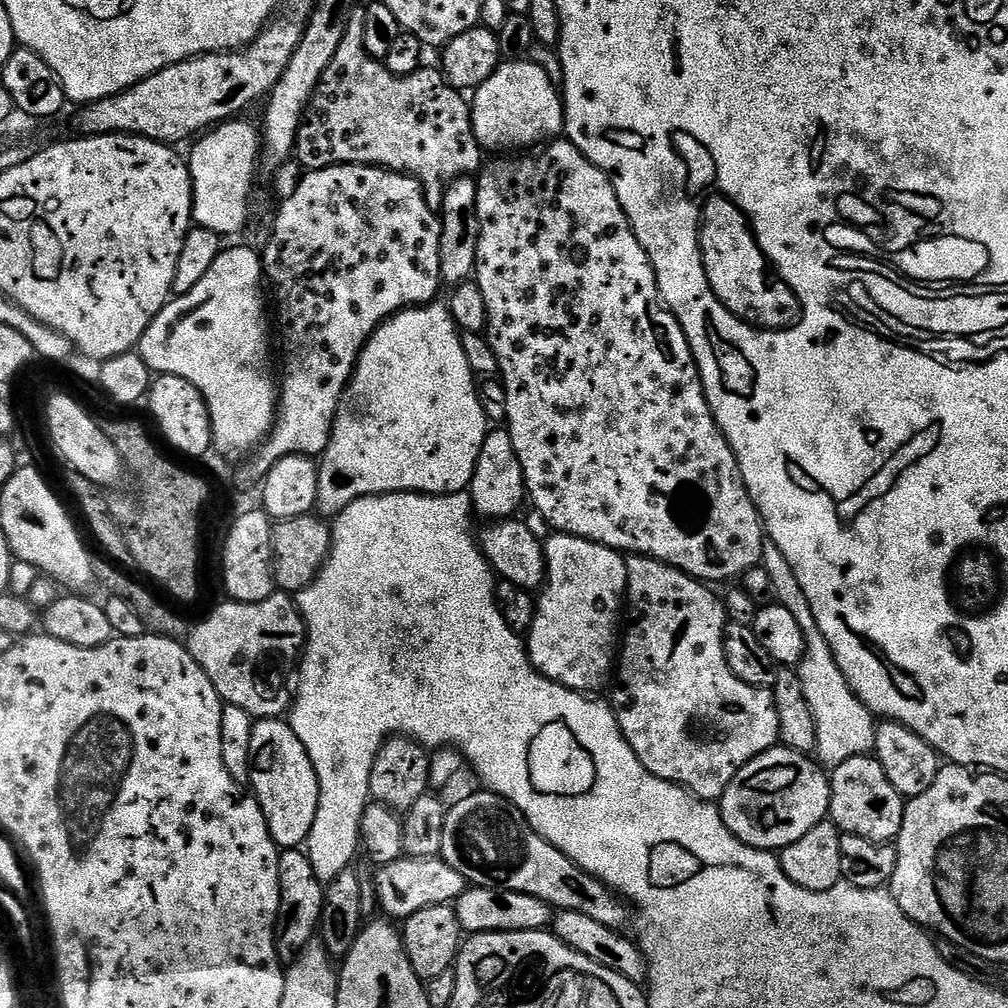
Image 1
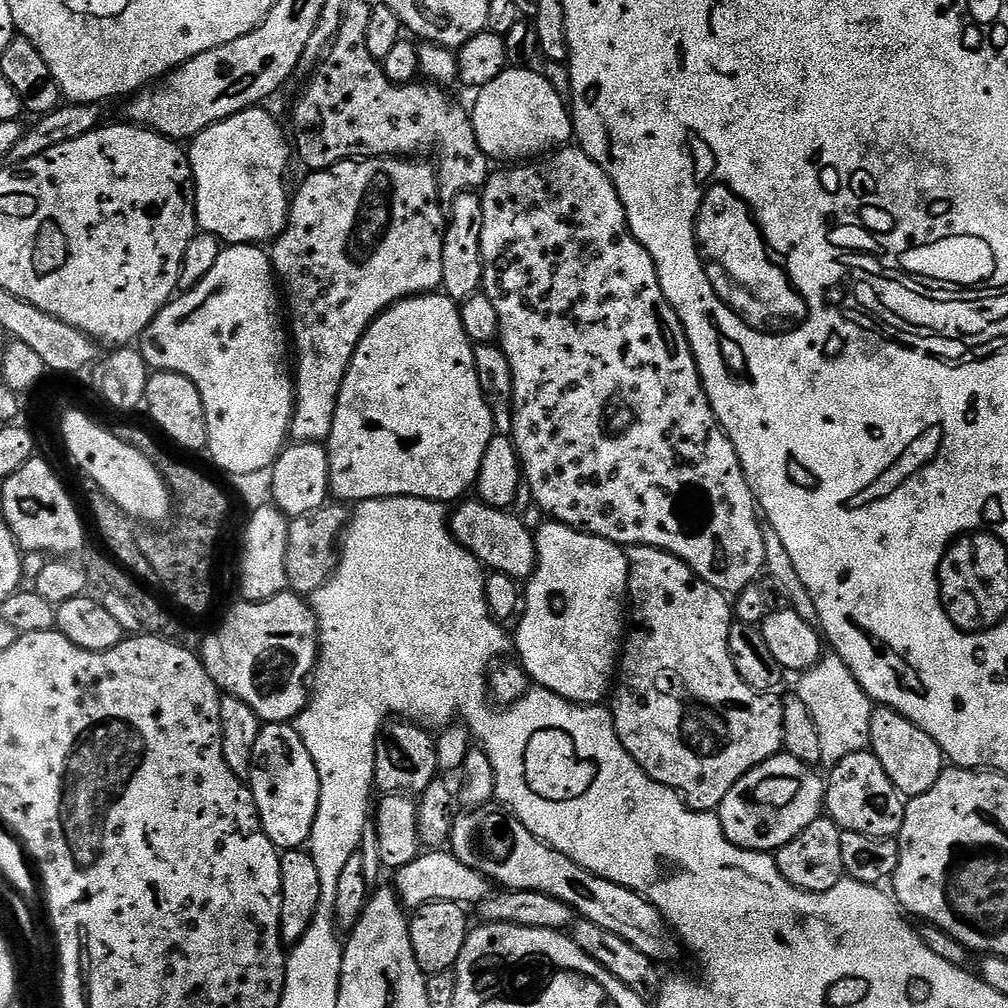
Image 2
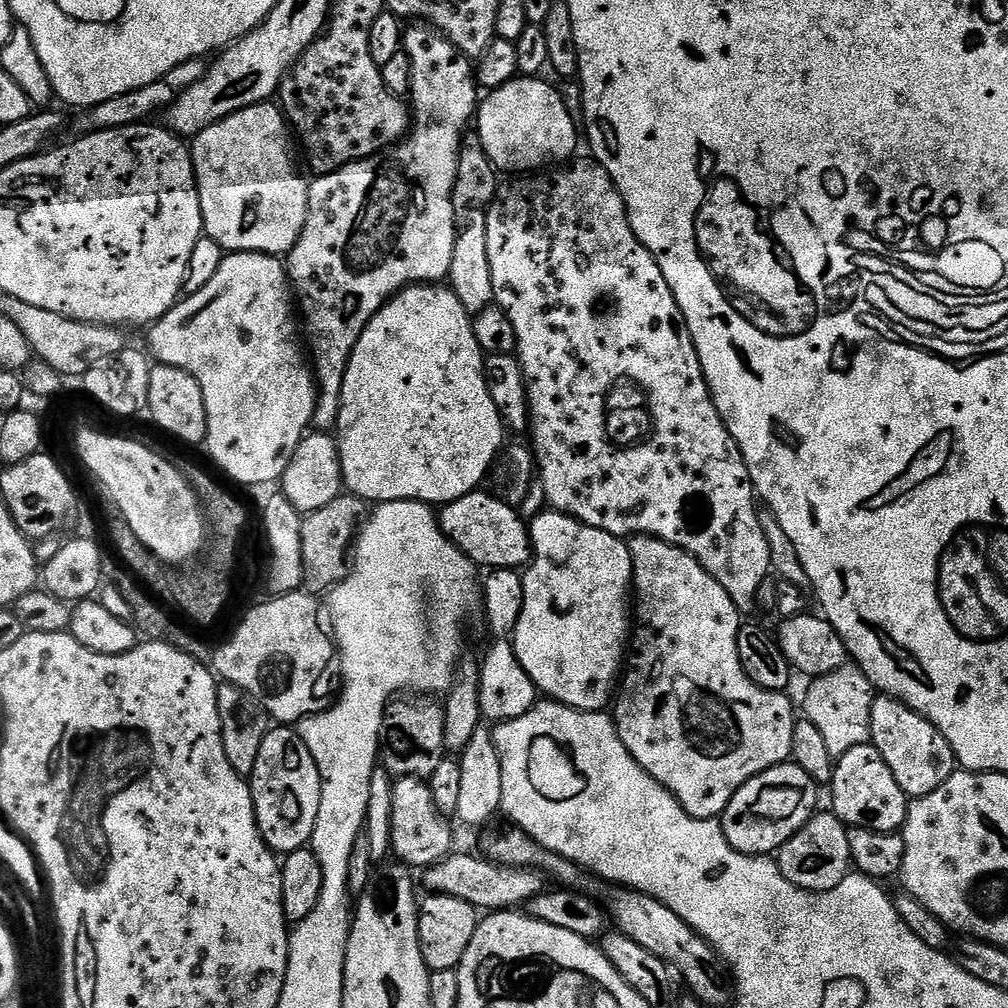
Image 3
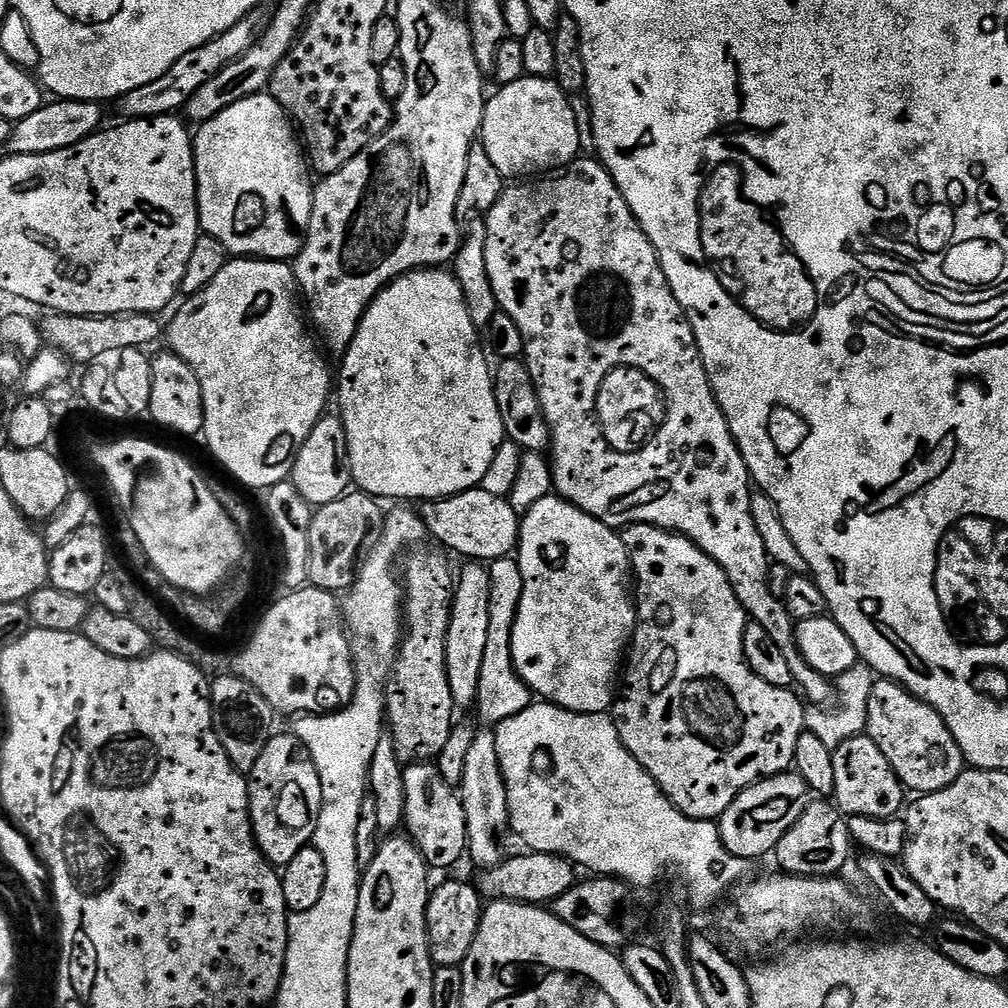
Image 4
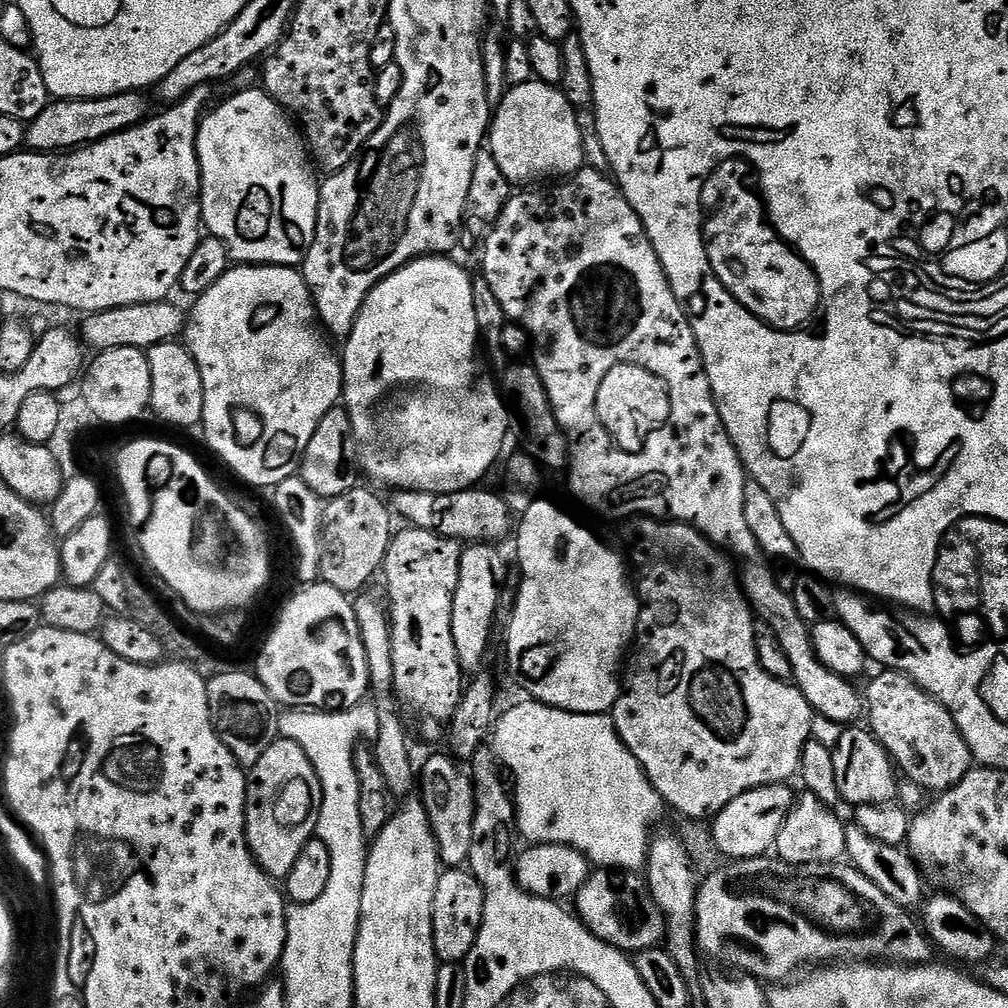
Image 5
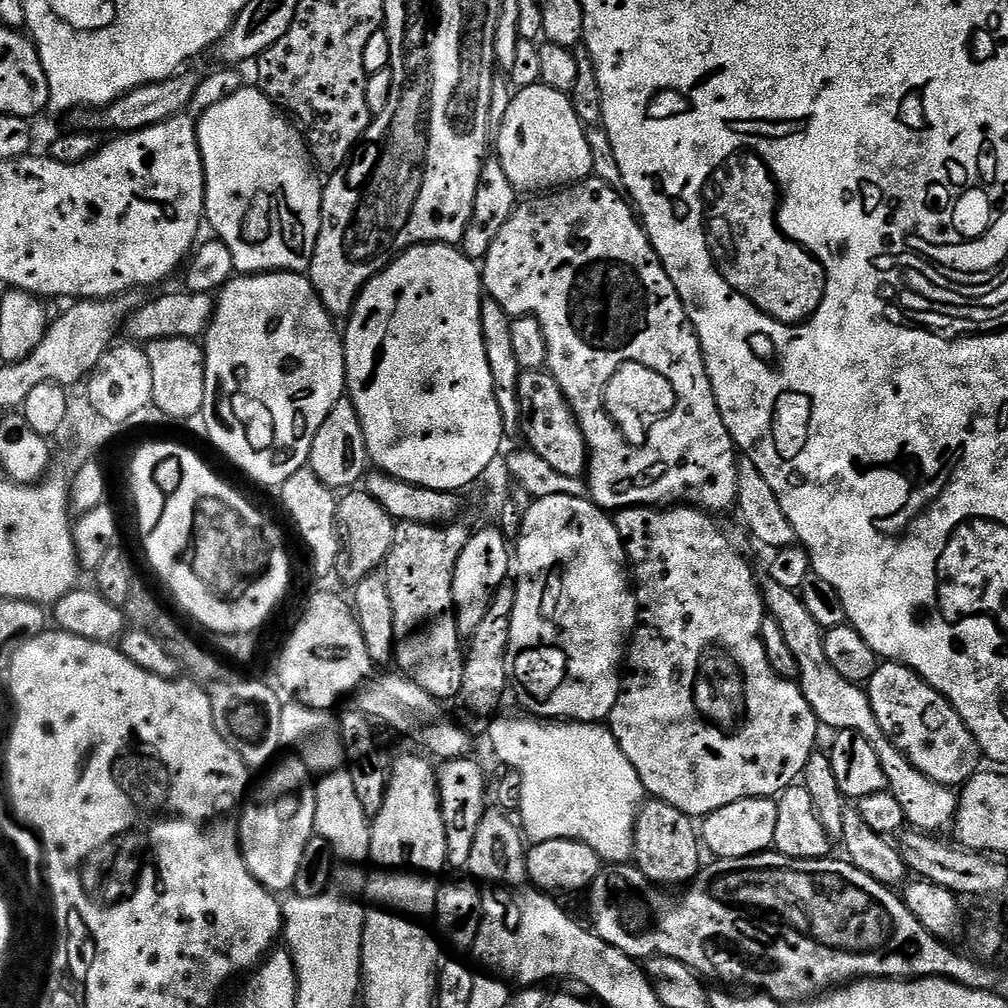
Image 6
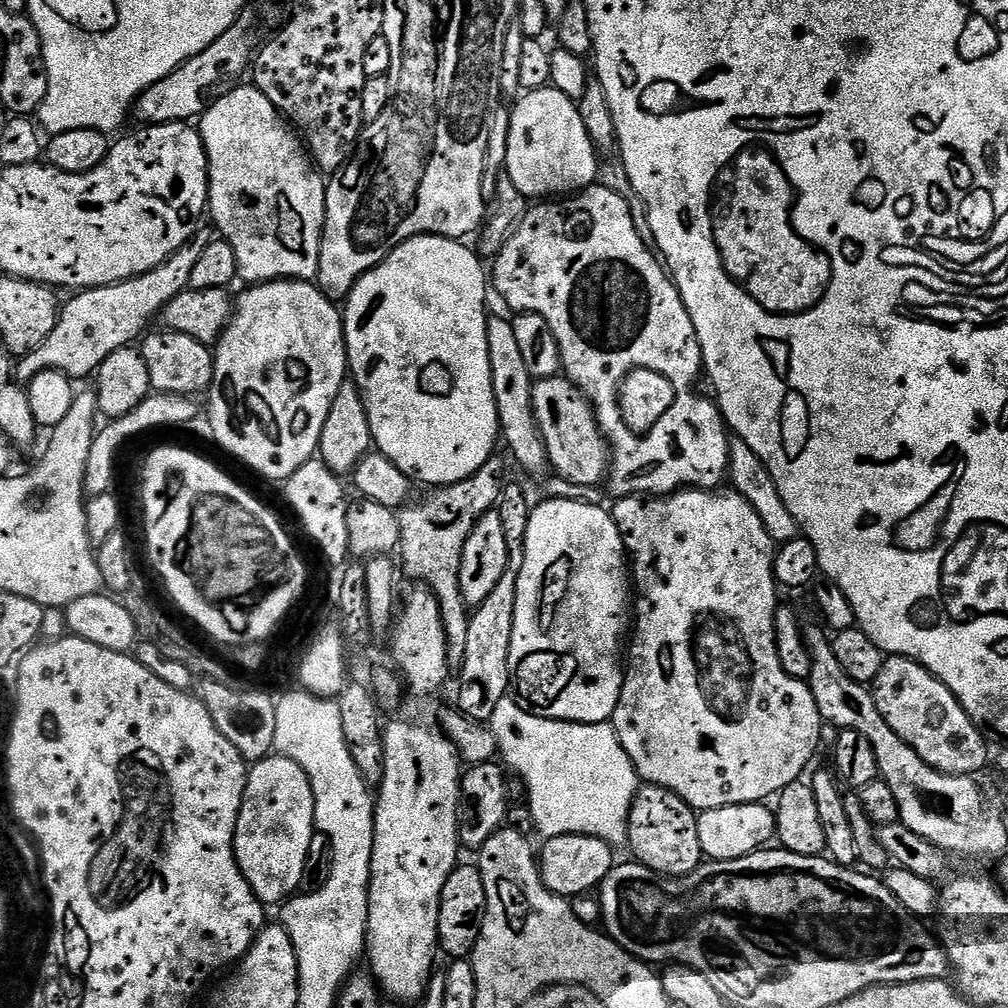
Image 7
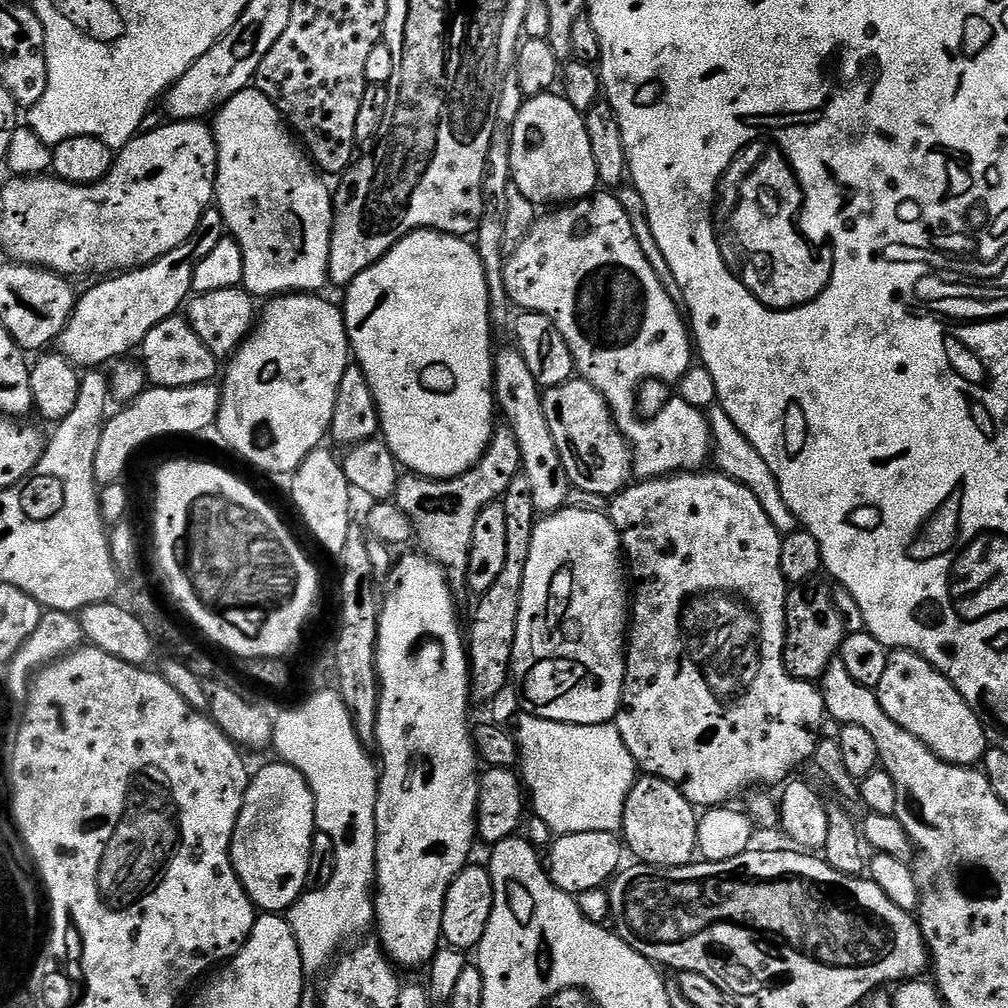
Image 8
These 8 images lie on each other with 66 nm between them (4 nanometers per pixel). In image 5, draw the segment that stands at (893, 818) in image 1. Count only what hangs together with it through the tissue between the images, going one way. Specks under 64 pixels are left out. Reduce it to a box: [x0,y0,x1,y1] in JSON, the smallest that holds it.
[832,727,898,807]

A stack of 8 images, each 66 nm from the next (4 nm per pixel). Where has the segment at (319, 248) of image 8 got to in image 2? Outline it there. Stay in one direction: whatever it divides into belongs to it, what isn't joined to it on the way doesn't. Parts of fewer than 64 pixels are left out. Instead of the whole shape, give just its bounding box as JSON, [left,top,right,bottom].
[187,106,290,245]

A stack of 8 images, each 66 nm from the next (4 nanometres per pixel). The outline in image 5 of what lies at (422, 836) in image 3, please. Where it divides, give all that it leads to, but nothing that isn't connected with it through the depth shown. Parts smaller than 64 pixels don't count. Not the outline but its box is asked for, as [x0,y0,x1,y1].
[418,755,476,868]

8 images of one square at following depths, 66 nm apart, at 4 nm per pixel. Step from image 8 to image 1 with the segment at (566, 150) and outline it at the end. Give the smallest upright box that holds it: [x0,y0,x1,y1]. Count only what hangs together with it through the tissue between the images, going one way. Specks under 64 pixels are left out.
[470,58,564,154]

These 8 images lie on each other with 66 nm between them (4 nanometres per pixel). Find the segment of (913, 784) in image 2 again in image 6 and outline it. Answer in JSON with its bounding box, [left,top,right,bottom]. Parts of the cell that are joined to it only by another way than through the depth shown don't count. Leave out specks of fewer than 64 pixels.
[866,662,982,789]

